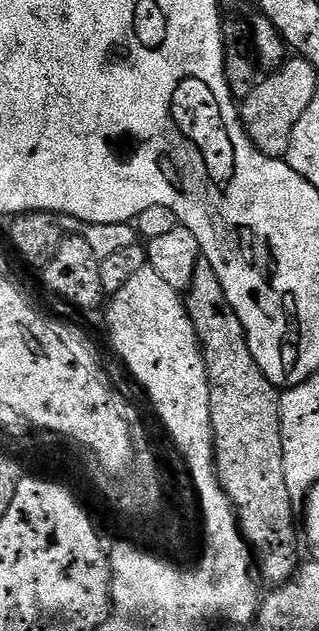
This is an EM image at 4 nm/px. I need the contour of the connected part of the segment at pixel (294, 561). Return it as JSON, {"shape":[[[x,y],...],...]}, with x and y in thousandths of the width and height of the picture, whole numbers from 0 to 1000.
{"shape":[[[627,410],[618,423],[605,429],[605,442],[599,453],[580,460],[580,482],[586,485],[586,504],[599,507],[599,517],[611,526],[611,536],[624,540],[624,556],[636,563],[636,574],[649,583],[649,605],[655,607],[655,658],[661,659],[661,691],[674,707],[674,751],[687,756],[690,772],[699,773],[702,783],[737,810],[737,819],[749,829],[749,838],[762,845],[762,854],[777,865],[793,867],[793,883],[806,891],[806,908],[828,922],[840,921],[840,929],[865,930],[893,926],[944,894],[937,883],[937,857],[925,853],[925,807],[918,802],[918,789],[906,784],[903,773],[893,772],[893,731],[887,727],[887,691],[881,689],[881,664],[875,662],[875,631],[878,618],[843,607],[843,601],[831,601],[831,594],[818,588],[818,582],[806,582],[806,575],[793,569],[793,563],[781,556],[781,544],[768,531],[755,512],[743,506],[743,499],[730,493],[730,487],[718,487],[718,474],[705,468],[705,461],[693,455],[693,442],[680,442],[680,429],[668,429],[661,418]]]}

